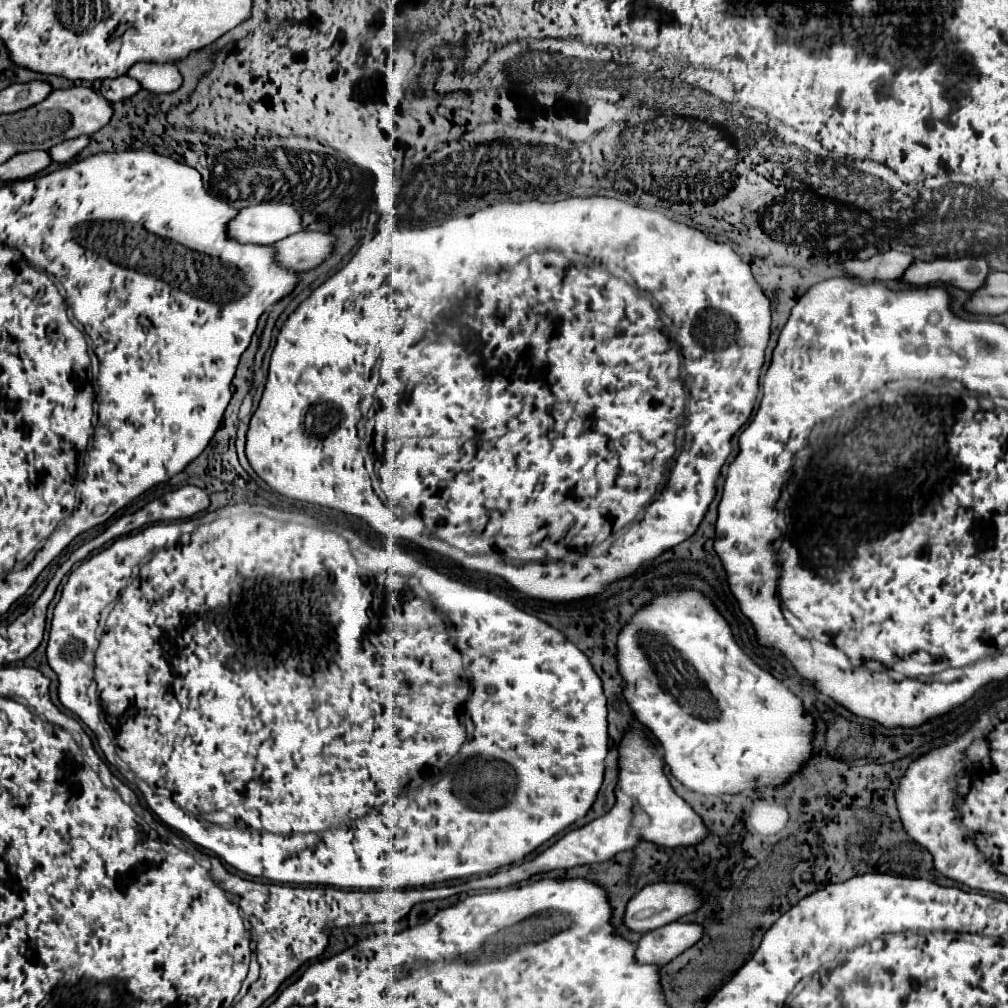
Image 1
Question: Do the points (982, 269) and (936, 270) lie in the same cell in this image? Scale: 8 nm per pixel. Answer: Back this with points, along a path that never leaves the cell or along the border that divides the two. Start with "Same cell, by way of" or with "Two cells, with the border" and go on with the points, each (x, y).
Same cell, by way of (959, 266)

